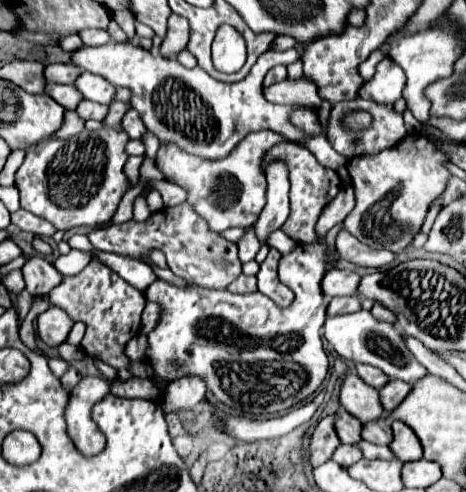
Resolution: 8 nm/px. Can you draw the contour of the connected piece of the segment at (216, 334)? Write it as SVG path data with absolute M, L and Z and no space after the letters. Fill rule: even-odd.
M351 186L341 188L339 194L323 208L317 220L315 226L317 240L313 244L301 244L291 254L281 258L279 278L295 294L295 300L287 308L279 308L273 300L269 300L261 292L243 296L243 294L229 294L227 290L201 288L195 284L181 288L157 278L149 286L149 300L161 306L159 322L149 332L149 360L155 374L165 382L173 382L183 376L199 376L205 380L207 388L211 388L213 396L219 402L249 416L279 414L309 398L321 386L329 368L329 358L321 342L321 324L327 318L327 304L323 300L321 280L329 270L329 266L337 264L339 252L329 250L325 234L329 232L329 228L343 222L345 216L353 210L353 206L355 206L353 188Z

